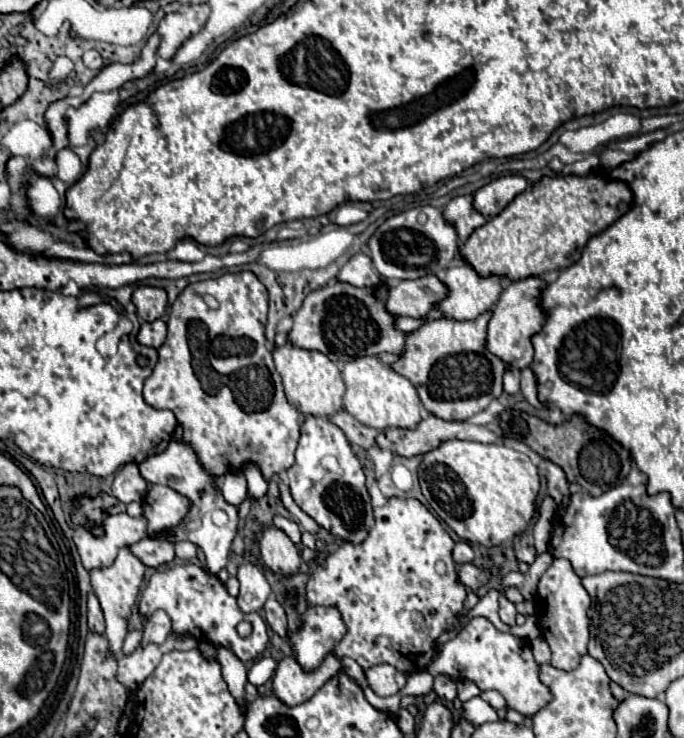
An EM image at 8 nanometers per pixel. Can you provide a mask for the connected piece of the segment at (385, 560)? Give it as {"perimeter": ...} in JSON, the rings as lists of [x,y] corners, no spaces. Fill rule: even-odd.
{"perimeter":[[[390,497],[384,507],[376,507],[374,527],[368,537],[360,545],[352,545],[350,541],[342,543],[332,555],[318,563],[306,583],[308,605],[336,605],[348,629],[340,639],[340,645],[336,645],[334,655],[350,657],[362,669],[388,663],[408,673],[424,671],[436,655],[436,639],[458,621],[456,613],[462,609],[466,599],[466,587],[458,579],[452,559],[454,545],[456,543],[442,523],[418,499]],[[438,563],[444,563],[444,573],[438,569]]]}

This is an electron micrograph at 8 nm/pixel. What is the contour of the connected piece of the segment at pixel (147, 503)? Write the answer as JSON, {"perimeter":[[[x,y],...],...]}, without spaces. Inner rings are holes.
{"perimeter":[[[150,485],[142,507],[148,529],[160,529],[160,533],[168,533],[184,521],[192,503],[188,497],[168,489],[166,485]]]}

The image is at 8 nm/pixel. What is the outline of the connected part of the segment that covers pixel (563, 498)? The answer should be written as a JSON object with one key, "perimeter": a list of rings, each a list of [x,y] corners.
{"perimeter":[[[542,459],[538,467],[546,471],[548,495],[558,503],[558,507],[560,507],[560,509],[564,509],[564,507],[566,507],[566,503],[568,503],[568,499],[570,499],[568,481],[566,481],[564,471],[562,471],[556,463],[552,463],[552,461],[548,461],[548,459]]]}

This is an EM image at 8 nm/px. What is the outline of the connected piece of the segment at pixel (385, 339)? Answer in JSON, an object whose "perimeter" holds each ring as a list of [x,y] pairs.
{"perimeter":[[[332,281],[312,291],[302,309],[294,315],[290,329],[290,343],[310,351],[322,351],[332,361],[350,361],[364,355],[378,353],[402,353],[406,333],[396,327],[396,319],[384,309],[384,297],[388,297],[390,285],[382,281],[372,289],[360,289],[342,281]]]}

